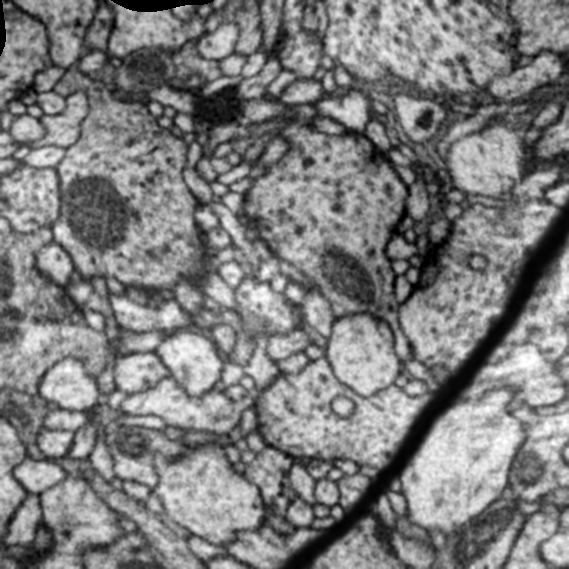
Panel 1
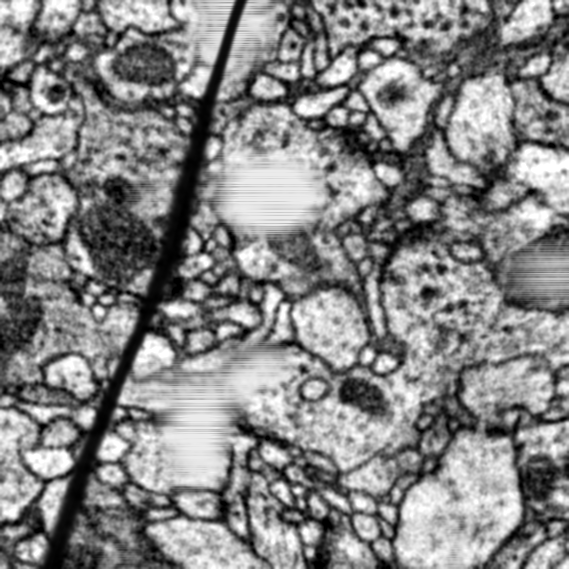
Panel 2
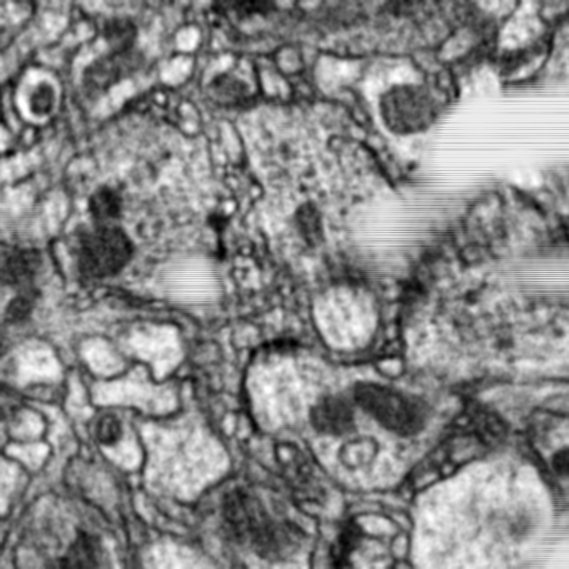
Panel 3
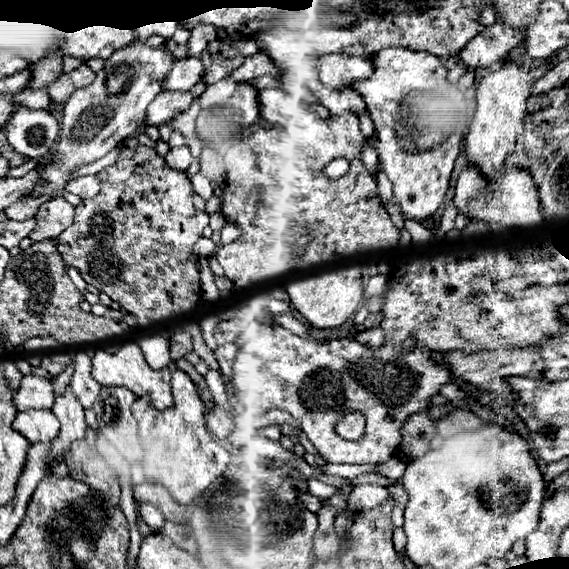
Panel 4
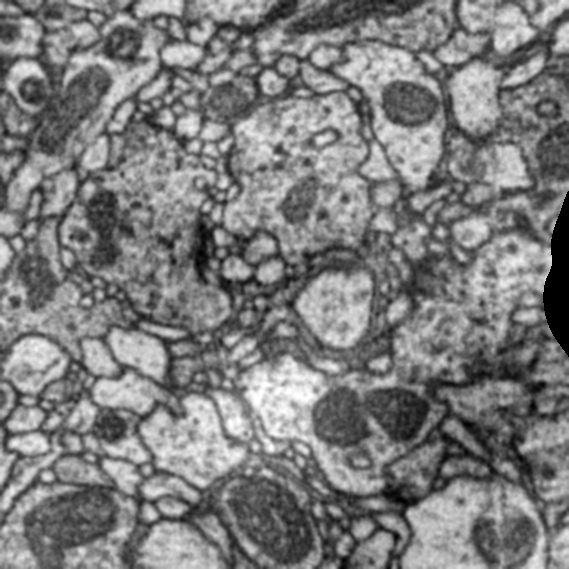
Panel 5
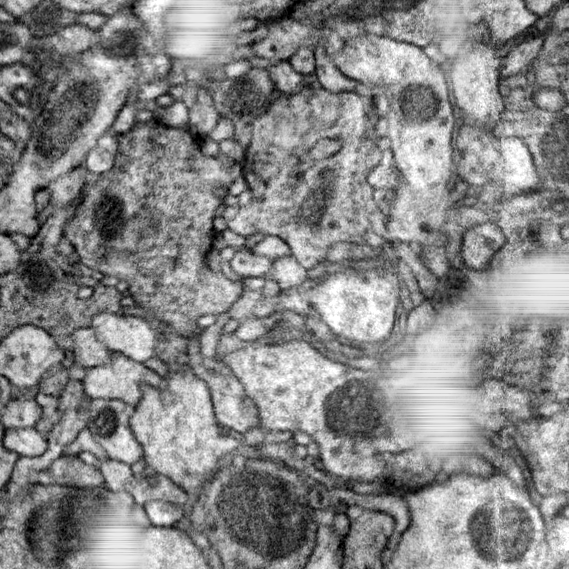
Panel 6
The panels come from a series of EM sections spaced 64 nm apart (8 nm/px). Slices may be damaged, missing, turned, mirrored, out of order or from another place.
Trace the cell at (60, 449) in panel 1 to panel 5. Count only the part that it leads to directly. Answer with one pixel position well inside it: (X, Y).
(26, 418)

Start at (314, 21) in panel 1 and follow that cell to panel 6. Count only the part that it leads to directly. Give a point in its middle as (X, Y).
(304, 61)

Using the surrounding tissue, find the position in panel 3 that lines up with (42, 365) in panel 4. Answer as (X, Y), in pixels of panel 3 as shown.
(33, 395)

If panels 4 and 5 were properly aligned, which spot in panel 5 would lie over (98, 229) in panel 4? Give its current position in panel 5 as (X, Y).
(99, 209)

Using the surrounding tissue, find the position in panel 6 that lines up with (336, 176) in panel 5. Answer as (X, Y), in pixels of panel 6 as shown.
(346, 186)

